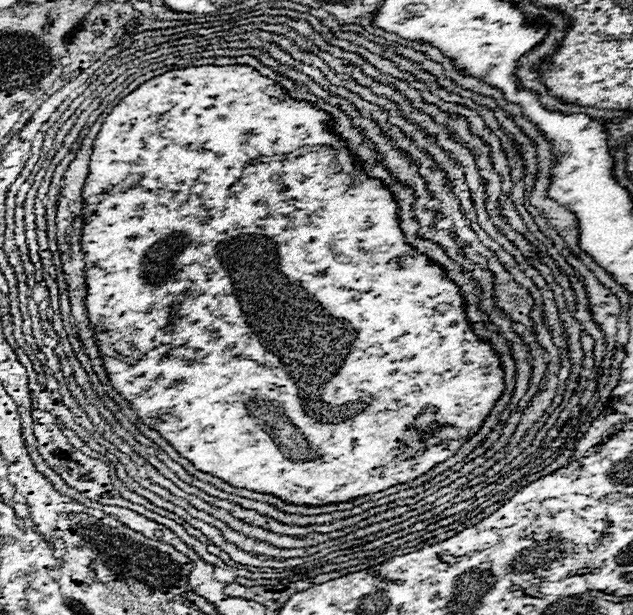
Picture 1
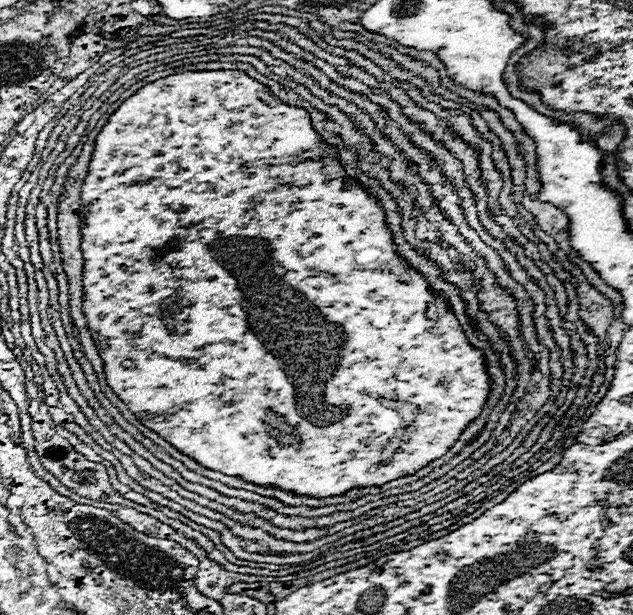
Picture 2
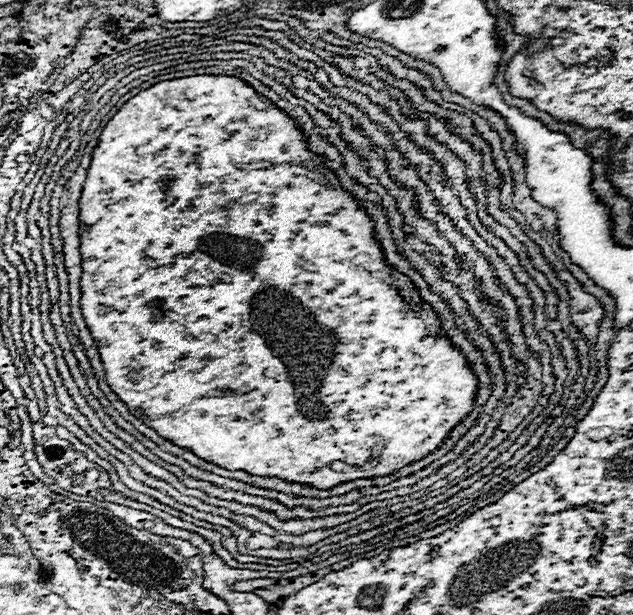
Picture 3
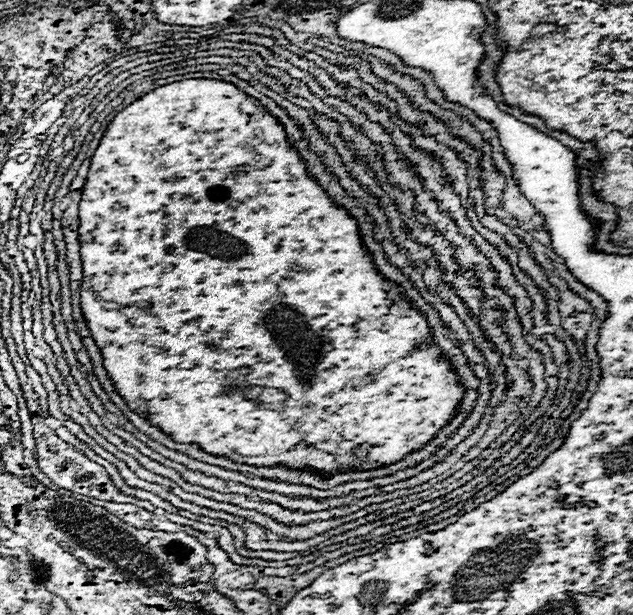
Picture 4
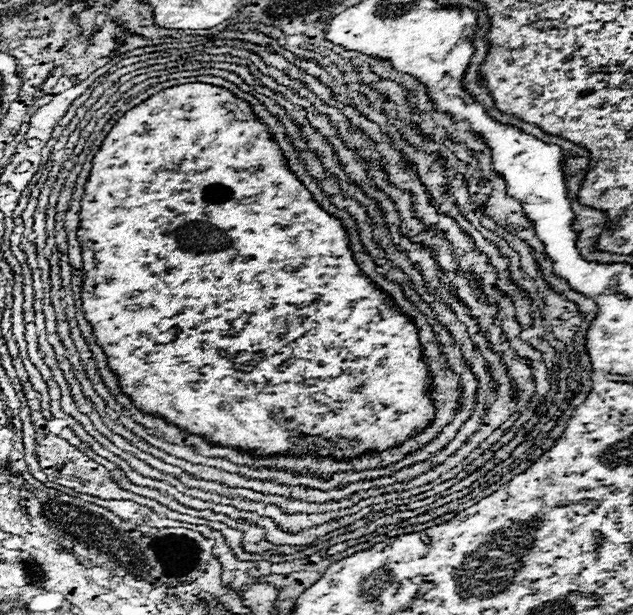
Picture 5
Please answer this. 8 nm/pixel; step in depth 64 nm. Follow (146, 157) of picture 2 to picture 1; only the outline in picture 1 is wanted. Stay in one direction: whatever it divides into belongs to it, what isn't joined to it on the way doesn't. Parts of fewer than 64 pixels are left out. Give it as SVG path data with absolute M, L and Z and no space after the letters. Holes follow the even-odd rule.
M192 66L192 68L186 68L186 70L172 70L172 72L156 76L152 80L144 82L142 86L138 86L132 94L128 94L108 114L108 118L102 124L102 130L98 132L98 138L94 142L94 152L92 152L92 158L90 158L90 174L88 174L84 190L82 190L82 200L84 200L84 208L82 208L82 212L84 212L82 248L84 248L84 254L86 254L86 288L88 288L86 314L90 318L90 326L94 330L94 338L96 338L96 344L100 348L100 356L104 360L104 368L108 372L108 378L110 378L110 384L114 386L114 390L124 400L130 402L130 408L136 412L136 416L144 424L148 424L164 440L168 440L176 448L176 452L180 452L180 456L188 458L198 470L214 474L214 476L230 482L232 486L240 486L240 488L248 488L248 490L256 490L256 492L264 492L264 494L274 494L274 496L280 496L282 500L292 502L292 504L314 504L314 506L322 506L322 504L330 504L330 502L346 502L346 500L354 500L354 498L364 496L364 494L386 490L386 488L390 488L394 484L400 484L400 482L410 482L416 476L430 470L434 464L444 462L480 428L482 420L488 416L494 402L500 398L500 394L504 390L504 376L502 376L500 360L494 354L492 346L480 342L474 336L474 332L470 330L470 326L466 322L466 312L464 312L464 304L462 304L462 296L460 296L458 286L452 280L446 280L442 268L430 264L424 256L414 254L414 250L404 242L404 236L402 236L402 232L398 228L398 220L396 220L396 208L398 206L396 206L392 194L380 184L380 180L370 180L358 166L354 166L354 156L346 150L344 142L338 140L330 130L326 130L328 118L330 116L326 112L314 108L312 104L296 102L296 100L288 98L284 94L284 90L274 84L274 80L268 80L268 78L260 76L256 70L252 70L248 66ZM296 130L302 130L302 136L304 136L302 146L298 148L296 156L286 158L282 162L248 164L250 160L260 158L260 156L284 156L284 152L272 152L272 150L286 150L284 146L288 142L284 140L282 134L296 134ZM338 254L348 256L348 258L356 258L356 260L352 260L348 264L342 264L342 262L336 260Z

